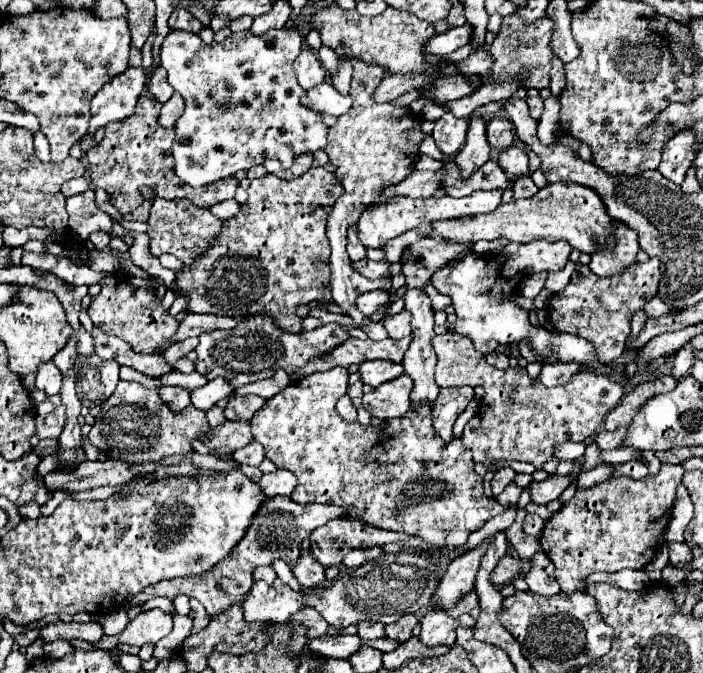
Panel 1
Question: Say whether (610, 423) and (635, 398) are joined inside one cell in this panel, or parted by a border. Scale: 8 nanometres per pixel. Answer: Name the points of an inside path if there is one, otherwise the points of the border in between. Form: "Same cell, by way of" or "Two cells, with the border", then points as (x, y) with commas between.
Same cell, by way of (623, 410)

